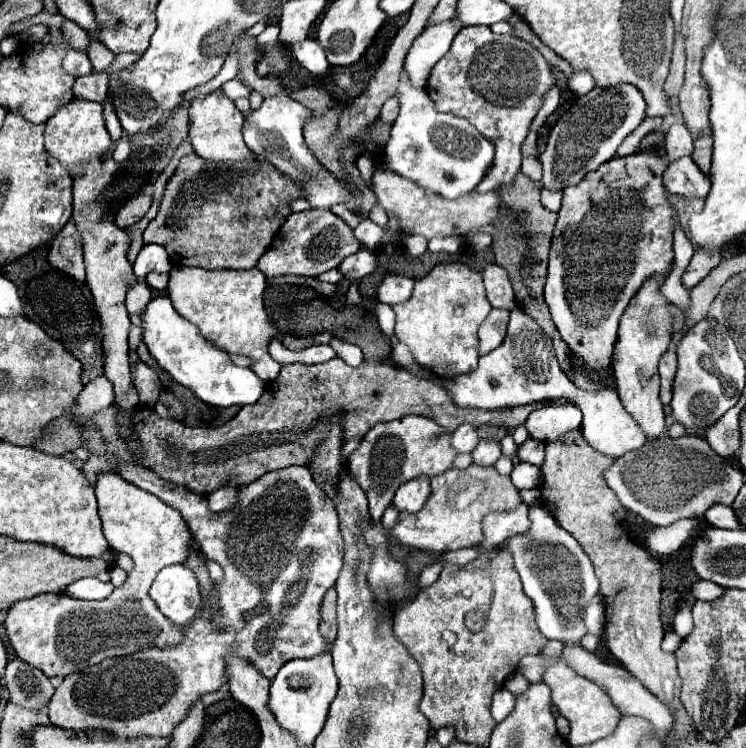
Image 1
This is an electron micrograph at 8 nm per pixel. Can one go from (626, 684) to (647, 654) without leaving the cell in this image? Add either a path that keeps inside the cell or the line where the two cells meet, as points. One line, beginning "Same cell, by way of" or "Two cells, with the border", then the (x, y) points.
Two cells, with the border (615, 661), (617, 664), (623, 665), (623, 668), (628, 670), (629, 674), (637, 678), (651, 694), (654, 694), (672, 711), (674, 722), (671, 734)

